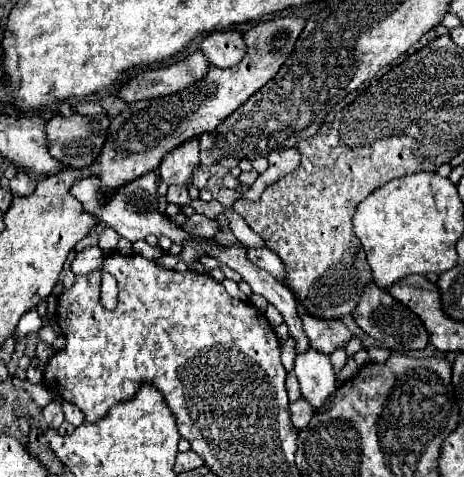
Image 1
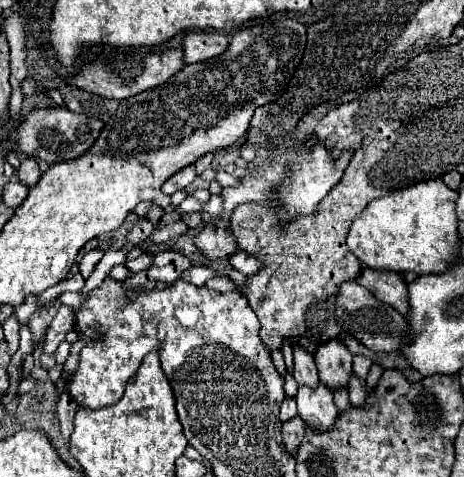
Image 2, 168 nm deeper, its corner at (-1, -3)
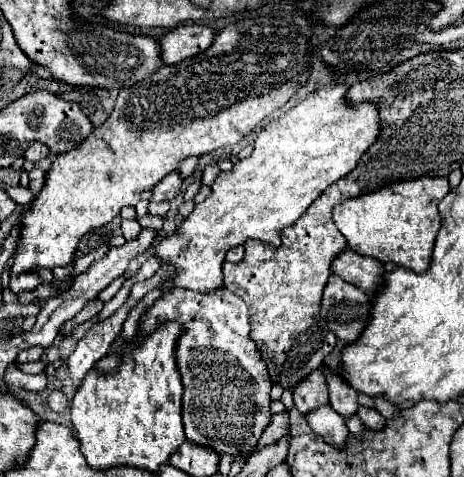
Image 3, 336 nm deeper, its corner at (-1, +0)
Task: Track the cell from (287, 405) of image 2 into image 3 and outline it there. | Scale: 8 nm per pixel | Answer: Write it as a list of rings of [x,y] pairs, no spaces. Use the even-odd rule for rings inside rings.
[[[284,410],[280,414],[274,414],[272,416],[272,422],[268,424],[268,428],[264,430],[262,438],[258,440],[258,448],[264,448],[268,444],[274,444],[276,440],[280,440],[288,432],[288,428],[290,428],[290,416],[288,416],[288,412]]]

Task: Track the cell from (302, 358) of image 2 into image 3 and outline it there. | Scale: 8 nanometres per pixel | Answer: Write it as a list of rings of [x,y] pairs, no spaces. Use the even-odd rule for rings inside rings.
[[[314,370],[298,388],[294,388],[294,406],[304,414],[328,404],[328,388],[322,370]]]

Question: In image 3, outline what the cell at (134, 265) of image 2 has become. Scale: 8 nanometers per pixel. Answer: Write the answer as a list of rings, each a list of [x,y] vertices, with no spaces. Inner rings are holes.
[[[120,276],[112,283],[110,283],[102,292],[100,292],[97,296],[99,300],[102,302],[107,302],[113,298],[113,296],[119,291],[122,285],[125,282],[124,276]]]

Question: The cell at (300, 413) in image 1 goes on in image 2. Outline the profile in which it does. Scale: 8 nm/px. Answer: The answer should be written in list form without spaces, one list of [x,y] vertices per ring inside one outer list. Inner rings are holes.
[[[294,417],[290,423],[284,423],[282,425],[282,445],[286,447],[286,451],[290,455],[294,455],[296,449],[300,447],[300,443],[304,439],[304,427],[306,425],[298,417]]]

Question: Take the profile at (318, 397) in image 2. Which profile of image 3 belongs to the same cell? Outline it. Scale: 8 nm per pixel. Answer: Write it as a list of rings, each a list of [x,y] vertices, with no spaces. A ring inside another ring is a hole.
[[[322,406],[322,408],[316,408],[314,412],[308,412],[306,416],[306,422],[308,426],[318,434],[322,436],[328,444],[334,444],[338,448],[342,448],[350,436],[346,424],[344,424],[344,418],[338,416],[338,412],[334,412],[332,406]]]

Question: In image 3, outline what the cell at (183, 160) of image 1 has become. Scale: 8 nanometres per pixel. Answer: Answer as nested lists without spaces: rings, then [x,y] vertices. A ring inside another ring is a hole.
[[[170,172],[168,176],[164,176],[164,178],[156,184],[152,200],[160,202],[160,200],[172,200],[172,198],[176,198],[178,192],[180,192],[182,180],[184,180],[184,178],[180,176],[180,172]]]

